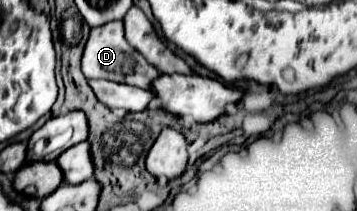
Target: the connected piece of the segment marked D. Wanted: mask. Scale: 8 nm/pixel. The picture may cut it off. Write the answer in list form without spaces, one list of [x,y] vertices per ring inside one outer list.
[[[111,20],[103,26],[91,28],[83,56],[81,56],[81,72],[87,78],[105,78],[105,80],[121,82],[121,84],[131,84],[137,88],[149,88],[151,80],[159,76],[159,70],[147,64],[147,60],[143,60],[143,56],[139,56],[139,52],[127,44],[127,40],[123,38],[121,20]]]

